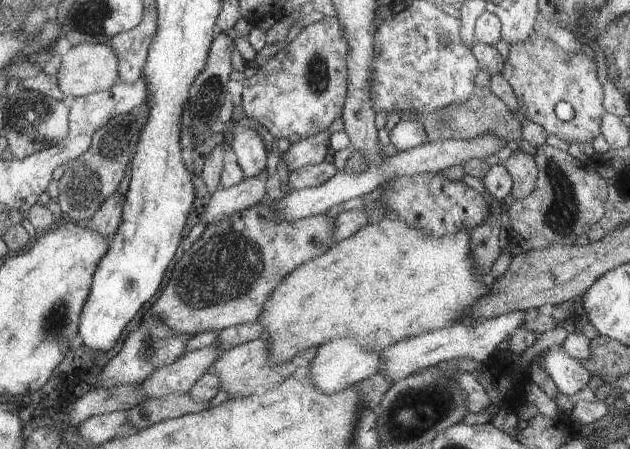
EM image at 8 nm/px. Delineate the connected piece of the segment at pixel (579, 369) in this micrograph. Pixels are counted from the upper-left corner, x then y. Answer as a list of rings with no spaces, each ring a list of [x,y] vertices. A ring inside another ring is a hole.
[[[561,345],[547,349],[541,364],[557,384],[558,391],[573,397],[586,387],[592,377],[584,363],[570,356]]]

